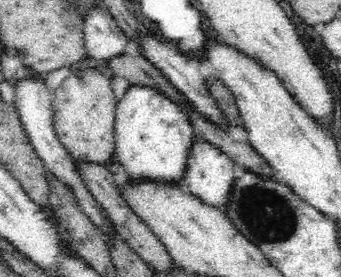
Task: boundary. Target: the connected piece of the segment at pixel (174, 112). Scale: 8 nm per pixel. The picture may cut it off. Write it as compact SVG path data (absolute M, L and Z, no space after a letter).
M130 86L117 101L115 113L115 159L126 171L131 185L161 183L180 185L188 167L188 157L198 136L188 114L164 94L149 87Z

